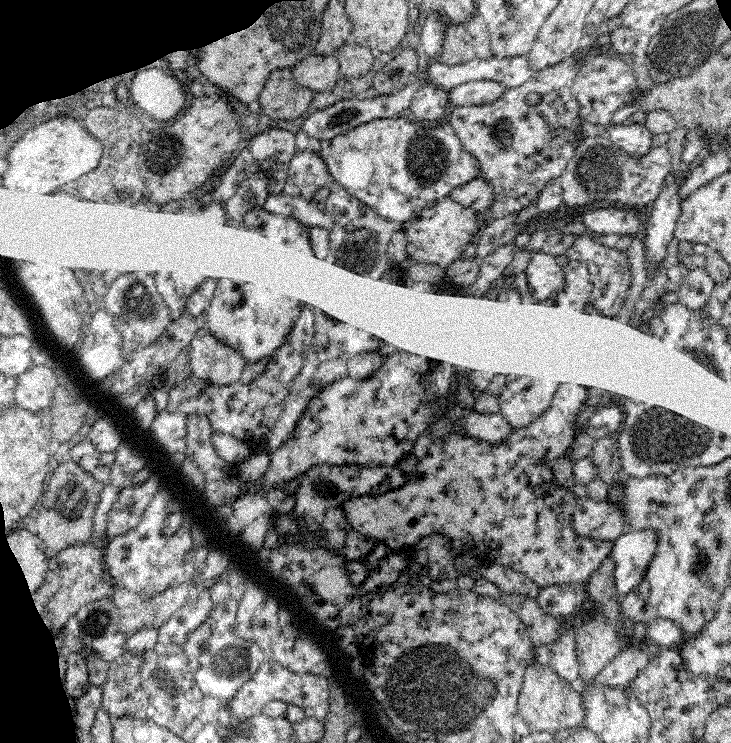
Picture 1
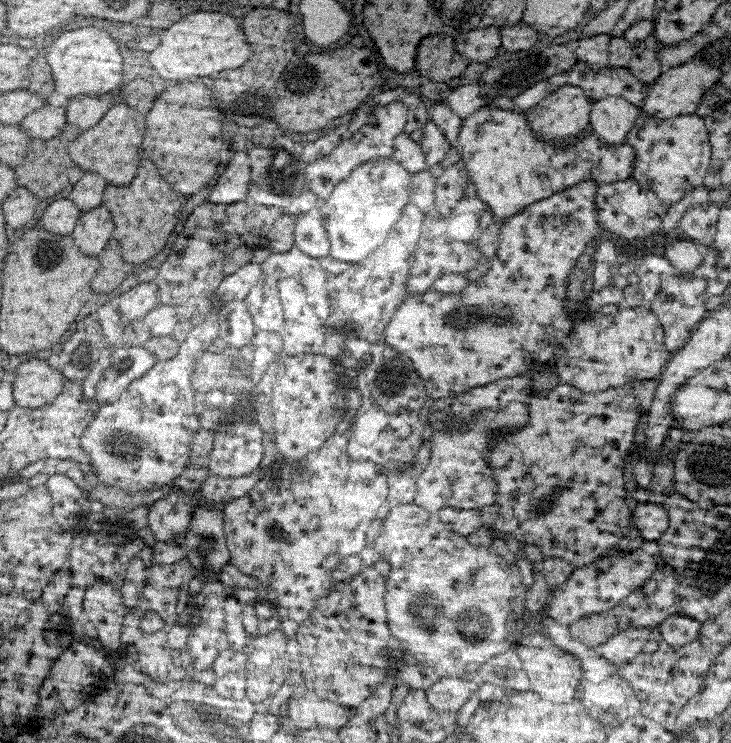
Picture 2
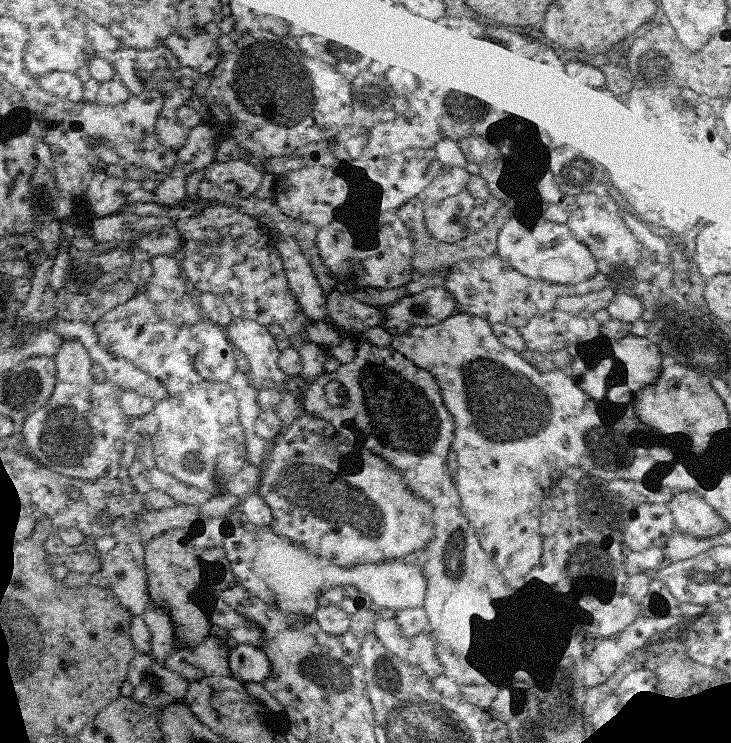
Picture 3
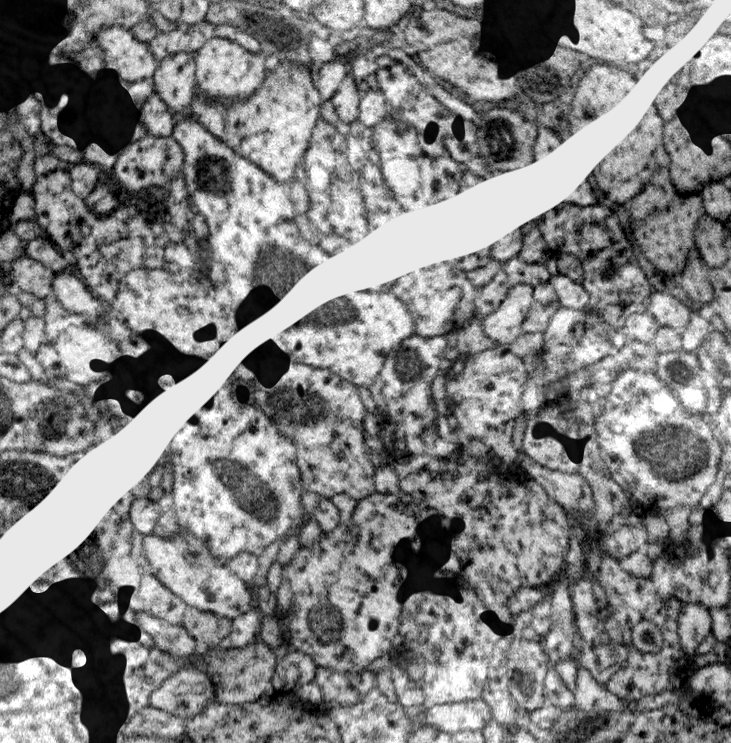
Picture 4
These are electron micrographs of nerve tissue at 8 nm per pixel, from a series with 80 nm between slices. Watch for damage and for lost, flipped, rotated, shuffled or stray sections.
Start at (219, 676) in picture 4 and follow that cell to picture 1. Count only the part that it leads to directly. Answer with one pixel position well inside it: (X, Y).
(546, 702)

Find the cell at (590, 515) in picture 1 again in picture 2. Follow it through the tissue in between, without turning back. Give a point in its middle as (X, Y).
(650, 520)

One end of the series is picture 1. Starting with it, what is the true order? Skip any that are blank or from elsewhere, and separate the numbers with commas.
1, 2, 4, 3

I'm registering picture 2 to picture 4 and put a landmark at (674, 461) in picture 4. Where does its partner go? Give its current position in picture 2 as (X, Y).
(124, 454)

